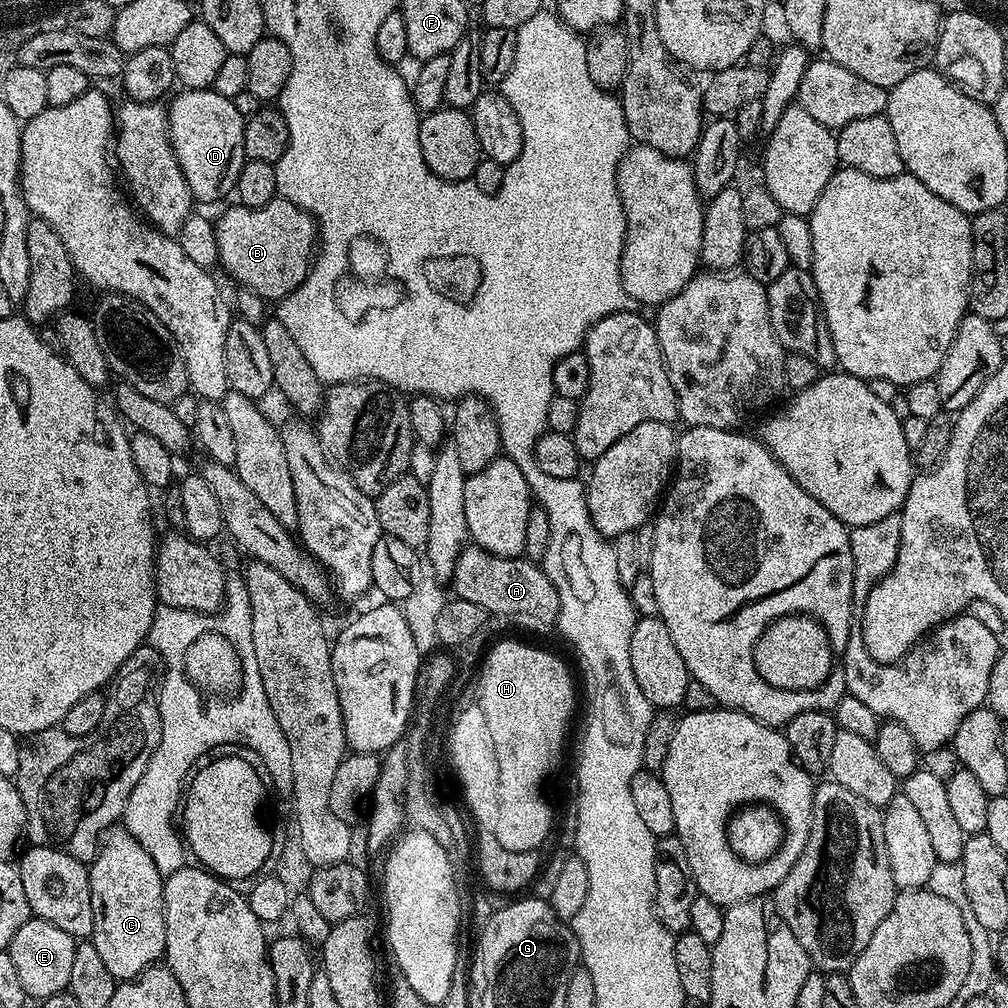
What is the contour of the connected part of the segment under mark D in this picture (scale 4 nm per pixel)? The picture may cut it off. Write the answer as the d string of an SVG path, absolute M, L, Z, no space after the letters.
M211 88L180 90L171 100L172 106L170 104L168 108L169 140L192 191L193 201L212 204L223 196L231 197L245 162L242 138L246 117L238 114L230 98L222 98L222 94Z

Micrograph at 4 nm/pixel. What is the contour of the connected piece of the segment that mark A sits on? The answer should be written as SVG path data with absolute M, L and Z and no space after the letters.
M475 546L465 547L450 581L455 595L485 608L493 617L505 616L532 632L548 632L560 619L558 590L539 563L518 556L495 556Z

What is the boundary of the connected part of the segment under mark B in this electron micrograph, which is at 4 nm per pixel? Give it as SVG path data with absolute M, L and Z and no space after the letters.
M277 198L266 202L266 206L261 208L248 208L246 205L239 202L233 203L233 208L228 208L219 217L215 217L214 223L216 226L216 238L218 240L218 264L222 269L225 268L234 279L237 280L236 284L241 288L249 288L254 294L260 295L265 302L279 302L284 299L284 297L289 296L299 284L303 282L305 278L308 277L308 273L312 267L312 261L314 259L314 253L318 248L318 225L312 216L306 210L302 210L298 206L294 206L294 202L283 198Z

